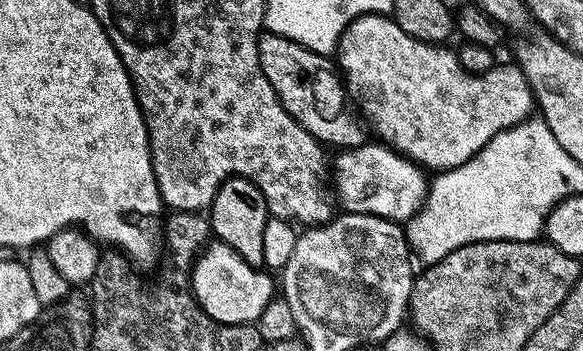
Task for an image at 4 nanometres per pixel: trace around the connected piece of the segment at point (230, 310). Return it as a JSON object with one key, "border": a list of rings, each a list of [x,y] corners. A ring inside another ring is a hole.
{"border":[[[220,241],[210,242],[191,268],[193,296],[207,317],[223,325],[256,325],[263,317],[263,309],[274,301],[272,278],[268,270],[247,265],[235,249]]]}

